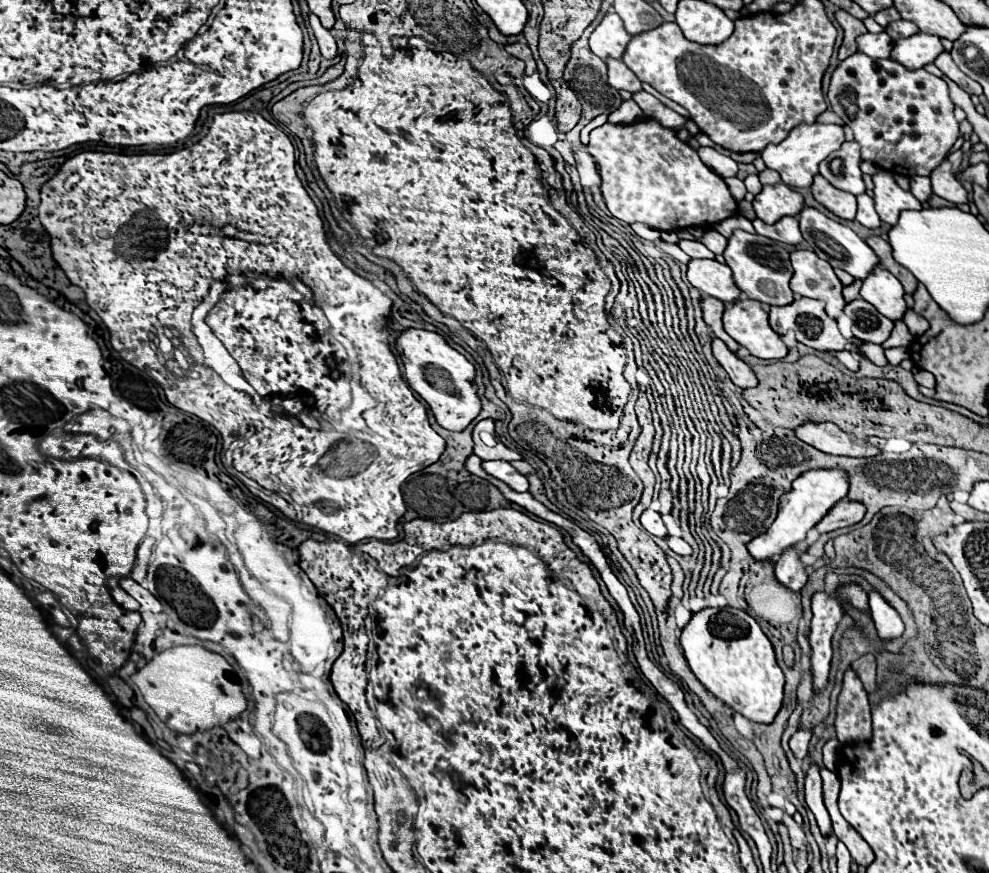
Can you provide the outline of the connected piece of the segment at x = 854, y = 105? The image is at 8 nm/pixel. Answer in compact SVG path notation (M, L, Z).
M855 52L831 74L827 92L831 110L851 126L861 146L861 158L895 174L929 176L959 138L947 82L927 70L909 70L899 62L875 60Z

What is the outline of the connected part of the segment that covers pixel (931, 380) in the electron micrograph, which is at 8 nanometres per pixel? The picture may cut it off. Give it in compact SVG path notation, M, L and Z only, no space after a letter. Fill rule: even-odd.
M915 366L915 368L911 370L911 372L913 372L913 375L915 376L915 380L917 380L918 384L929 389L935 389L936 381L932 373L917 368L917 366Z

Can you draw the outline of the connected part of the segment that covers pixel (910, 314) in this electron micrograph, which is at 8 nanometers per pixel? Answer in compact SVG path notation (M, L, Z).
M912 309L906 311L903 321L915 337L921 336L921 334L924 334L929 329L929 322Z

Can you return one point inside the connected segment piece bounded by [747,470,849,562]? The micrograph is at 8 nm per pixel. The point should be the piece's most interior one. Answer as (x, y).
(814, 493)

